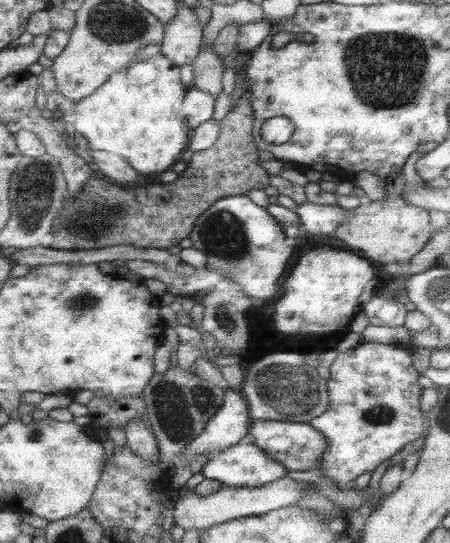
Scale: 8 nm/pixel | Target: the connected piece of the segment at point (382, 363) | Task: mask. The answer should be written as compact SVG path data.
M365 342L345 352L339 352L329 367L329 379L326 380L328 403L325 410L308 422L318 433L325 437L325 451L317 463L322 475L339 484L339 490L359 474L371 474L384 460L397 454L402 448L425 433L425 421L420 411L420 394L422 387L417 382L420 374L415 371L409 351L405 345L385 345Z

